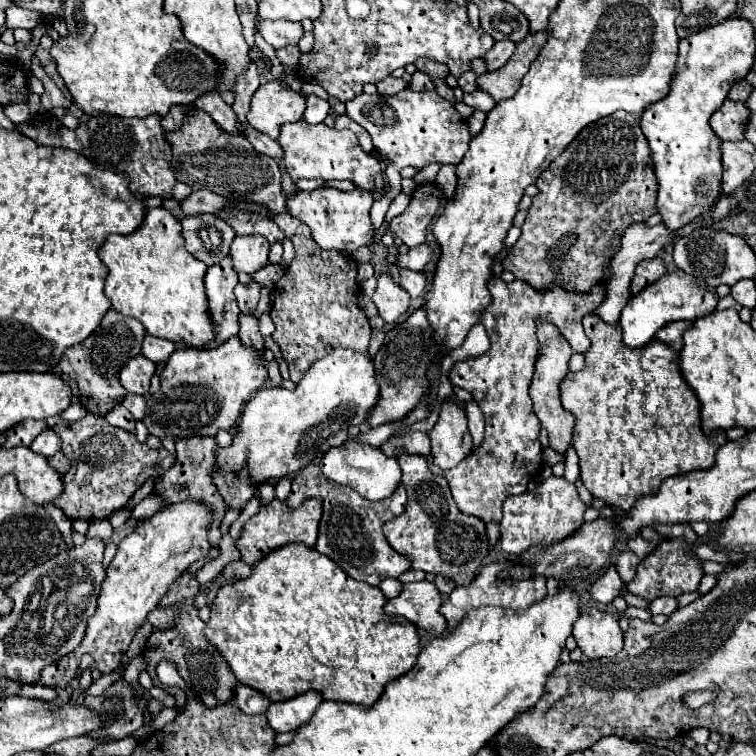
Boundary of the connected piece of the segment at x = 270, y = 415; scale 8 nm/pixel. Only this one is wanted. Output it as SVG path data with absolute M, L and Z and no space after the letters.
M338 349L326 357L322 357L318 363L314 363L302 381L294 389L284 387L262 387L258 389L252 399L246 403L242 419L240 419L240 431L234 437L232 445L226 449L216 451L216 463L224 471L238 473L242 467L248 467L250 477L256 485L266 483L280 477L294 477L302 467L312 463L314 453L326 453L332 445L342 445L348 437L350 425L360 425L368 419L368 413L376 407L380 399L380 389L374 379L374 361L368 357L368 353L358 353L352 349Z

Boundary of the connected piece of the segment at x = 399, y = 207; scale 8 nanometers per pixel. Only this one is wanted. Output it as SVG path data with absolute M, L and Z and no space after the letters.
M400 193L400 195L392 201L392 205L390 205L390 209L388 209L388 213L386 213L386 221L392 221L396 215L400 215L400 213L406 209L408 203L410 203L410 197L404 195L404 193Z

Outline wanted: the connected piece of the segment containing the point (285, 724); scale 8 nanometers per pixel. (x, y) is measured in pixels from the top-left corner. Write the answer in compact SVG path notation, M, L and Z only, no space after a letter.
M306 691L302 695L296 695L294 699L286 699L282 703L270 703L266 711L268 723L276 733L296 731L300 725L306 725L314 717L314 711L322 701L324 701L322 693Z

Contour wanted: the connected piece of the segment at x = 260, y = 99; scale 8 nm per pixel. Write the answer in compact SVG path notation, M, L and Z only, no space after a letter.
M268 81L258 87L252 97L248 123L264 135L276 139L280 125L288 121L300 121L306 107L302 93L290 89L284 83Z

